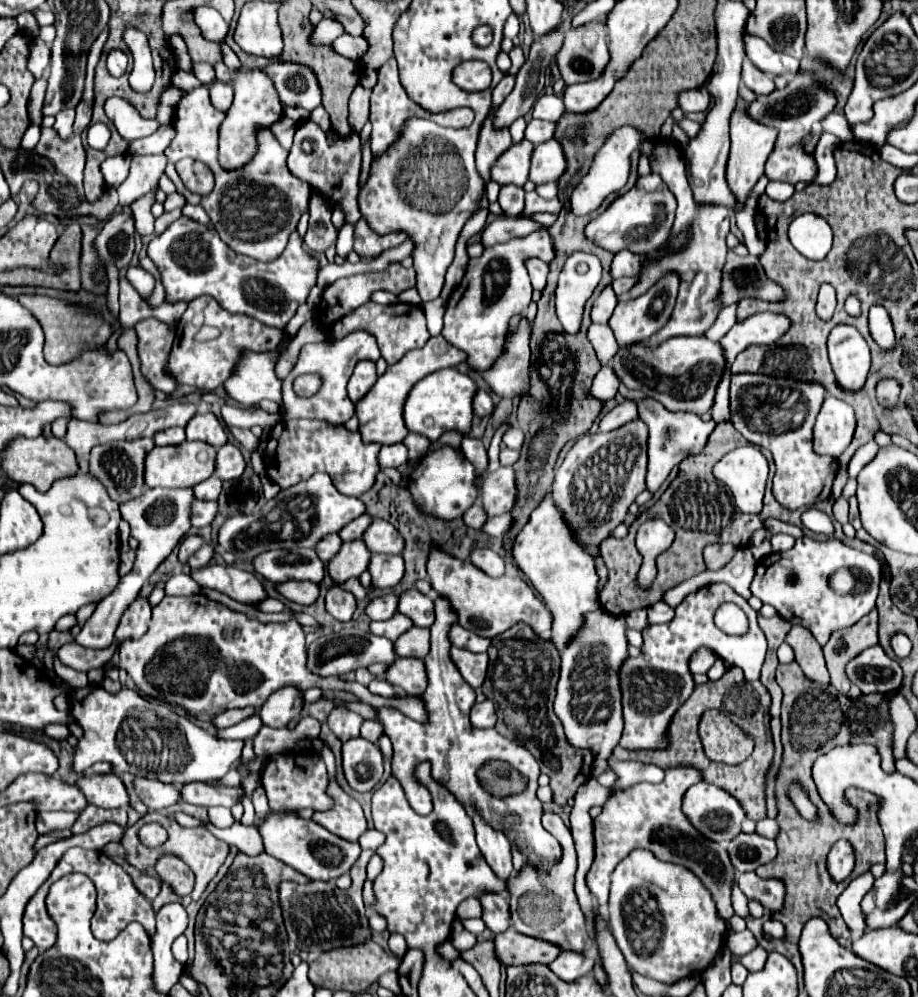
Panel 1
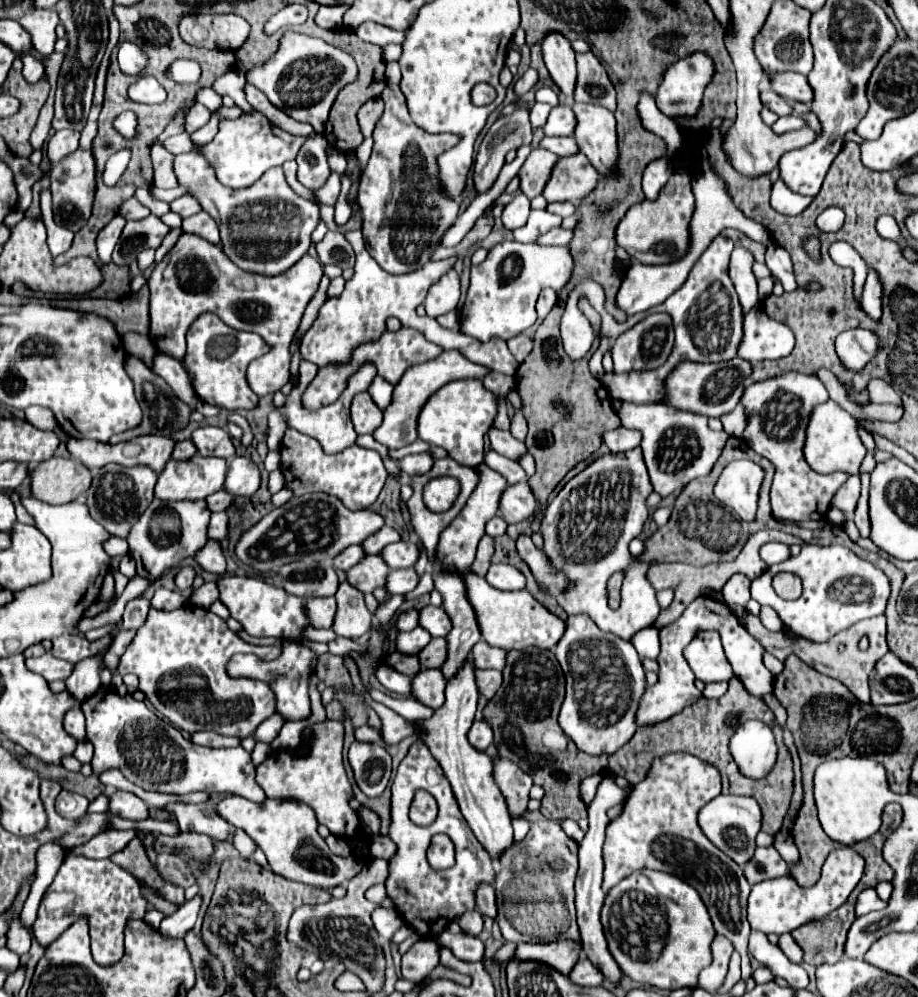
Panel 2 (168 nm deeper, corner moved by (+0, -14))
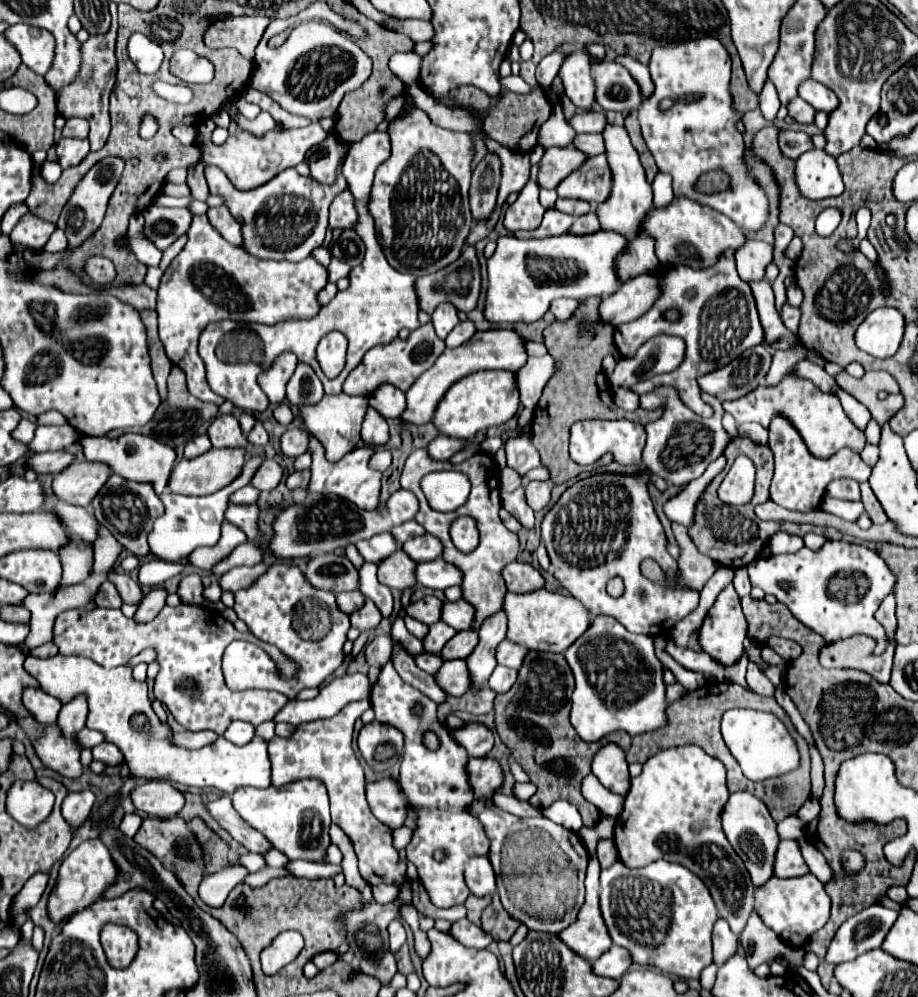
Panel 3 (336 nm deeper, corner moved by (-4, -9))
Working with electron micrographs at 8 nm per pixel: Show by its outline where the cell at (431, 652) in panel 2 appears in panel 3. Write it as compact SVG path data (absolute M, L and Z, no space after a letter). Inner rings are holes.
M468 630L468 632L458 632L440 652L440 656L444 660L452 660L452 658L466 658L474 646L478 644L478 630Z

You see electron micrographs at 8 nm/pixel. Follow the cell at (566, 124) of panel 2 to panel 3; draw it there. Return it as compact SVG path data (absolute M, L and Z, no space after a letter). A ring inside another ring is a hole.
M580 112L576 114L572 120L570 120L570 126L582 134L582 132L602 132L606 128L608 120L604 114L598 114L598 112Z

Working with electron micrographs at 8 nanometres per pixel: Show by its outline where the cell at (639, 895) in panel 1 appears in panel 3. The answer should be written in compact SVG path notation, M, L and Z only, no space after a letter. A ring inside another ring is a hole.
M618 860L600 874L600 908L614 944L628 948L634 962L656 966L664 974L676 974L680 978L700 978L700 972L712 964L710 934L718 918L716 906L706 884L684 866L658 860L650 866L632 870Z

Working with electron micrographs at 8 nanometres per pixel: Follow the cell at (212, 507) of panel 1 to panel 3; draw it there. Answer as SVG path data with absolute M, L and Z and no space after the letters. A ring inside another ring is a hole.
M230 504L226 510L226 520L234 522L242 530L246 530L248 540L254 540L258 536L258 522L260 522L260 510L258 504Z

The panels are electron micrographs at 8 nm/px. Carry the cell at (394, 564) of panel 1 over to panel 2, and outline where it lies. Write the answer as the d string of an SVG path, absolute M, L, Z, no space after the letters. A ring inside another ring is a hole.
M396 569L396 571L390 571L390 575L386 577L386 593L388 595L394 595L394 593L410 593L416 583L418 583L418 575L414 573L414 569Z

